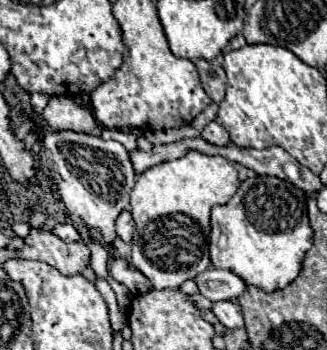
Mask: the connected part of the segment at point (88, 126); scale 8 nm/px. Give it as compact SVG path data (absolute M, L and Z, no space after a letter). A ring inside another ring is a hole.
M55 95L49 99L49 105L41 113L43 121L51 131L77 131L87 135L99 135L101 127L95 121L95 115L89 109L77 107L71 97Z

